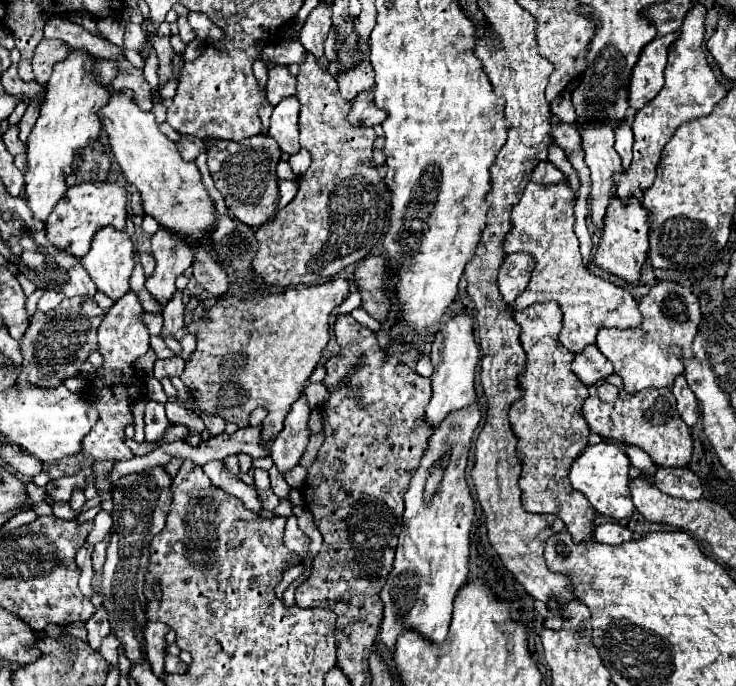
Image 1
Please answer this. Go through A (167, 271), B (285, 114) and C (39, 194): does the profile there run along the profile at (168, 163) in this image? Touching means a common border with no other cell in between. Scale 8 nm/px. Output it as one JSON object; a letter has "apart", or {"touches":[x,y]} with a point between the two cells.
{"A":{"touches":[176,237]},"B":"apart","C":{"touches":[101,108]}}

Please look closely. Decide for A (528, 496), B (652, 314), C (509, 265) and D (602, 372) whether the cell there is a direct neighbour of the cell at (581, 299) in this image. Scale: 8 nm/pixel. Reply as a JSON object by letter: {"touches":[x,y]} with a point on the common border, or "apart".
{"A":{"touches":[562,320]},"B":{"touches":[619,328]},"C":{"touches":[531,272]},"D":{"touches":[584,350]}}

